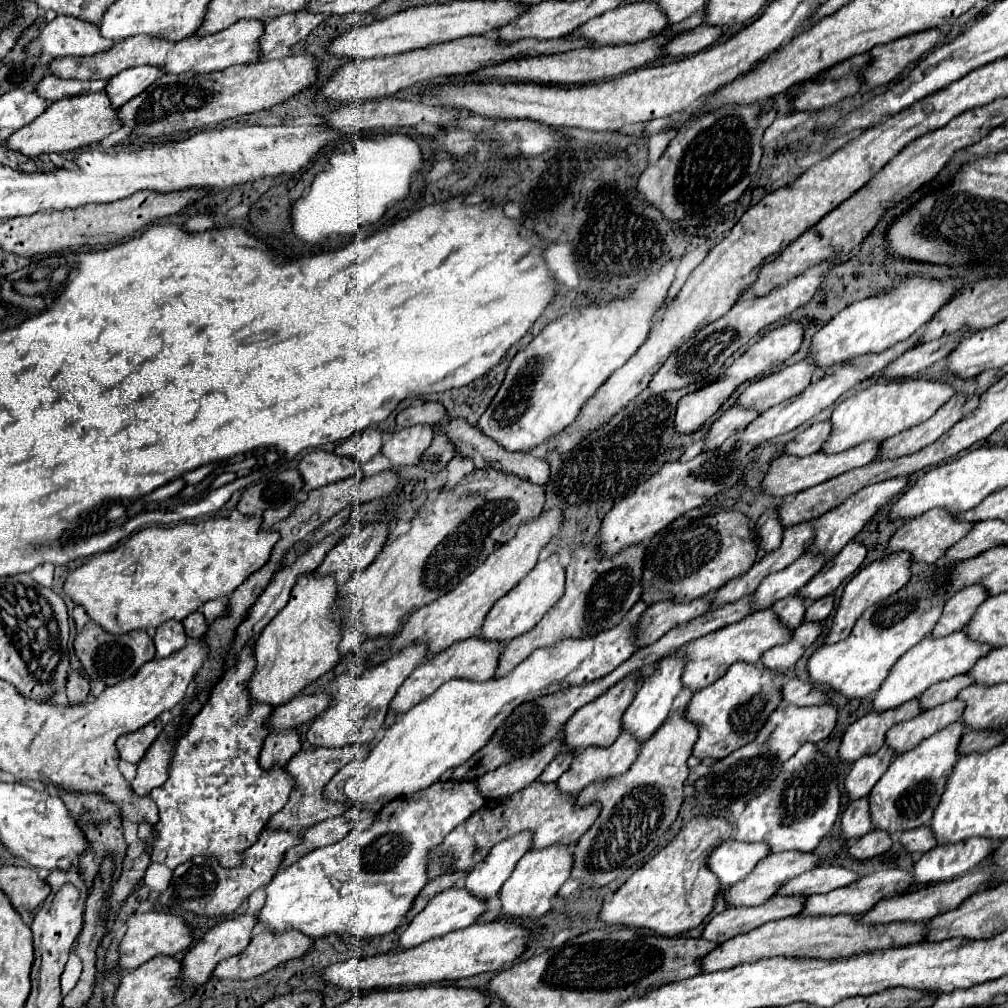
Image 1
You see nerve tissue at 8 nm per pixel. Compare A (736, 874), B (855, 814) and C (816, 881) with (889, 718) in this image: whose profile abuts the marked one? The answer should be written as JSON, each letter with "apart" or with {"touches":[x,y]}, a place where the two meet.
{"A":"apart","B":"apart","C":"apart"}

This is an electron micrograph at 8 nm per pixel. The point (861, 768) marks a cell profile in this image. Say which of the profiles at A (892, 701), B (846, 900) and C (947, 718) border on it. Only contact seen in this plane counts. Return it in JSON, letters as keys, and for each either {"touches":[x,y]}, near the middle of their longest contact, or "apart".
{"A":"apart","B":"apart","C":{"touches":[889,748]}}

